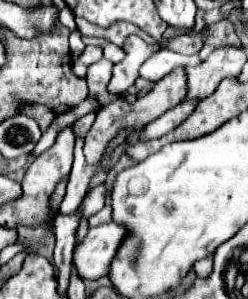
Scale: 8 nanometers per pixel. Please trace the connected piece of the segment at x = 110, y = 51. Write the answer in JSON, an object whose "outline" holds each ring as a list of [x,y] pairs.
{"outline":[[[82,35],[82,41],[86,43],[86,45],[98,45],[98,47],[102,47],[102,51],[104,51],[104,57],[106,59],[110,59],[112,63],[118,63],[118,61],[122,61],[124,59],[124,51],[122,51],[122,47],[118,47],[118,45],[114,45],[114,43],[110,43],[108,39],[98,39],[98,37],[86,37],[86,35]]]}

